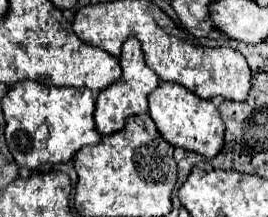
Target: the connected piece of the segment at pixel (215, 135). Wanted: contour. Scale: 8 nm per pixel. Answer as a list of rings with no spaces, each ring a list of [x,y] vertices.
[[[161,82],[149,94],[149,116],[153,118],[159,134],[173,146],[181,146],[189,152],[213,158],[223,146],[223,122],[217,108],[209,100],[201,100],[197,94],[175,82]]]

